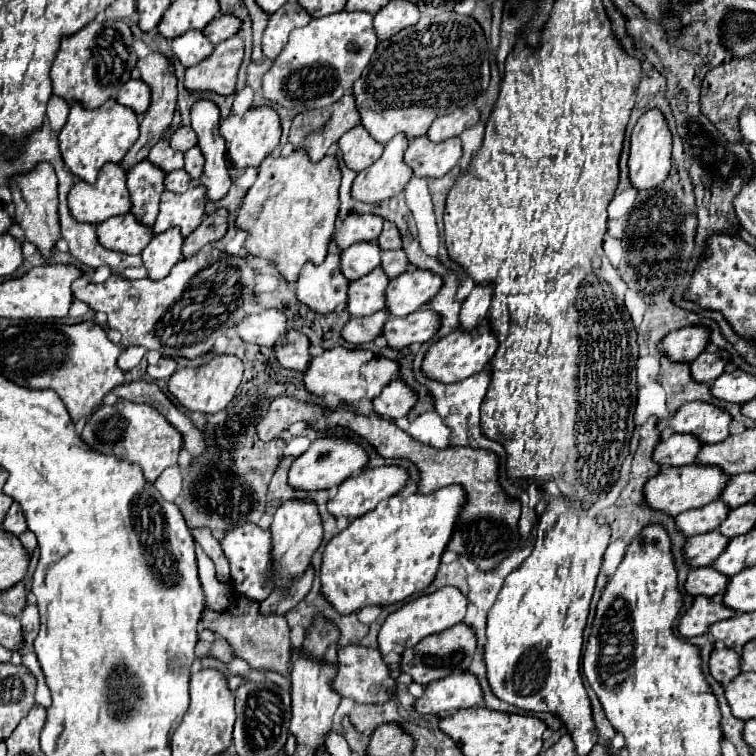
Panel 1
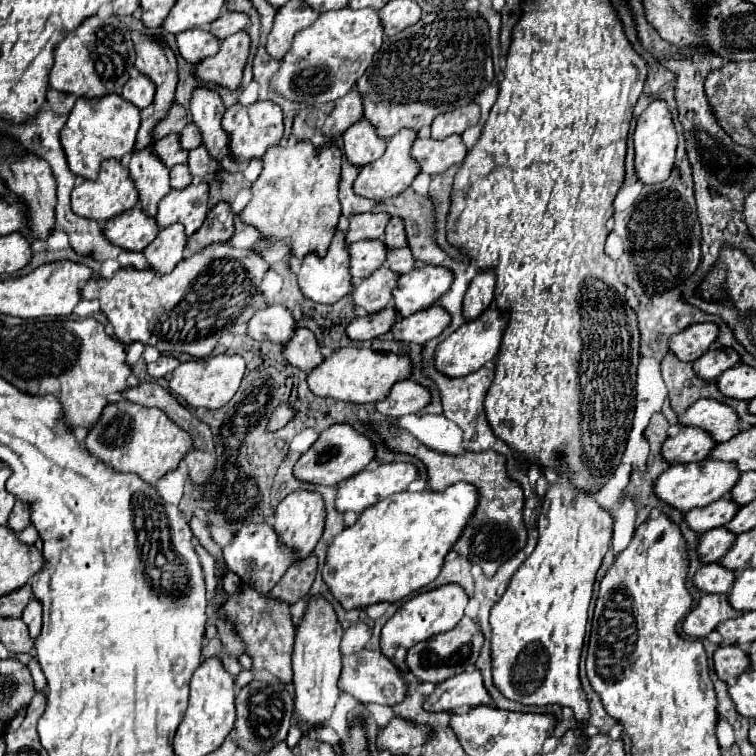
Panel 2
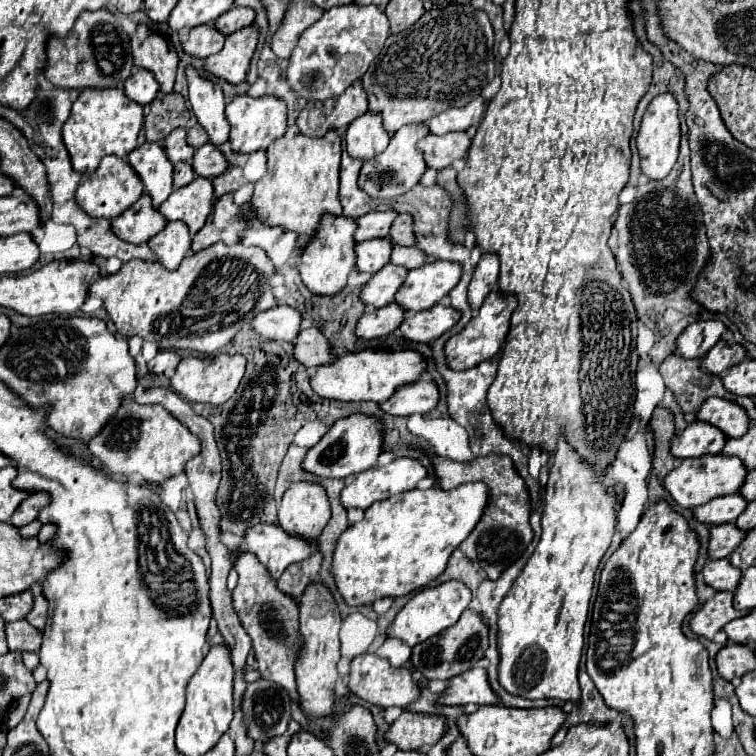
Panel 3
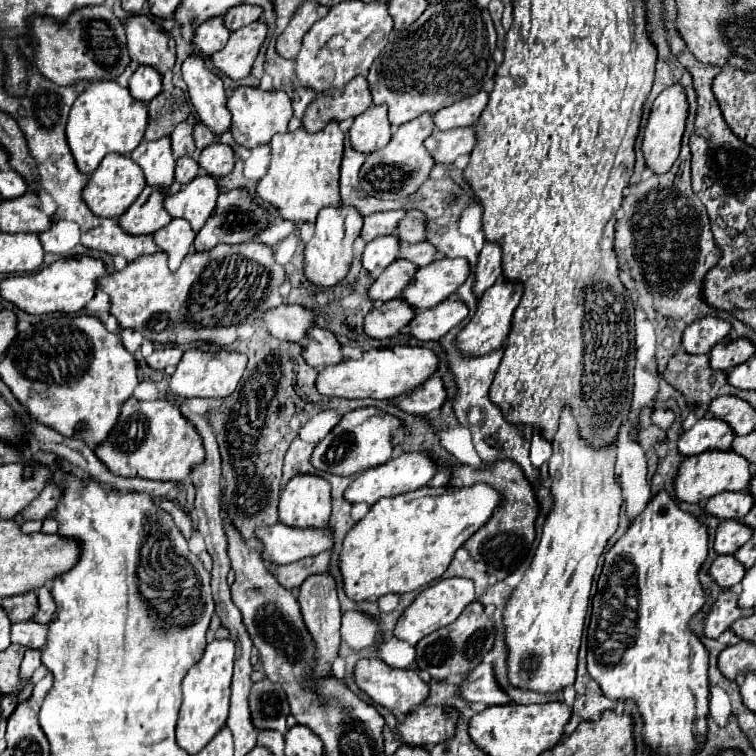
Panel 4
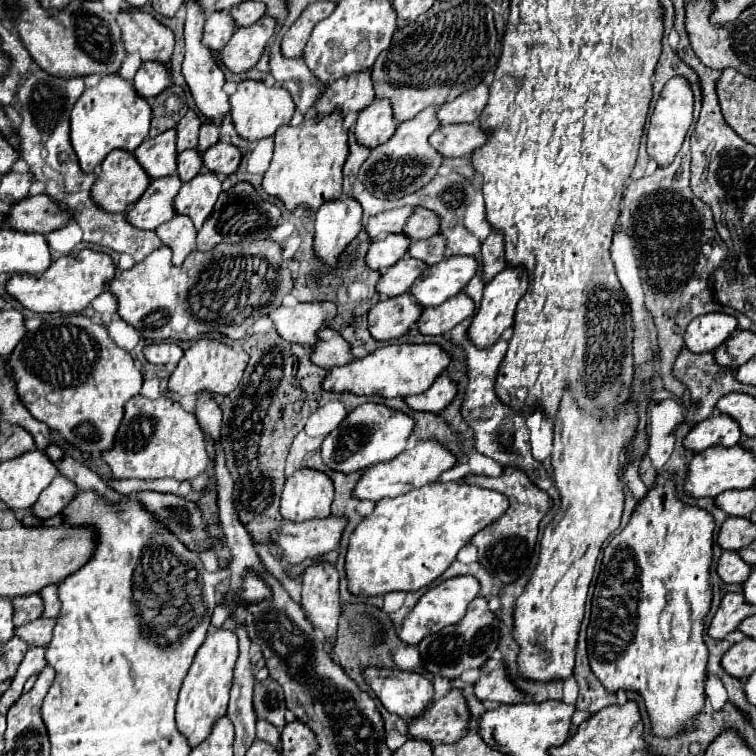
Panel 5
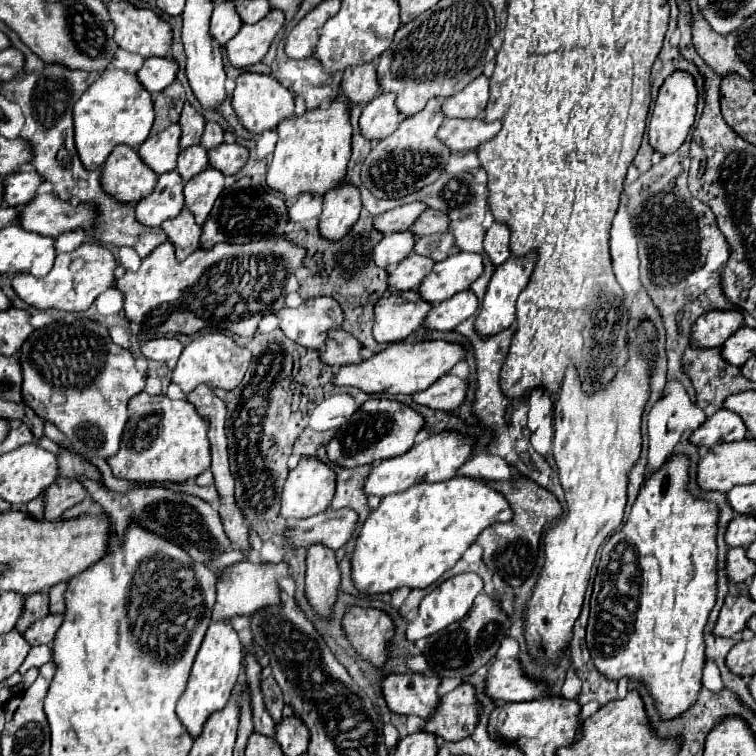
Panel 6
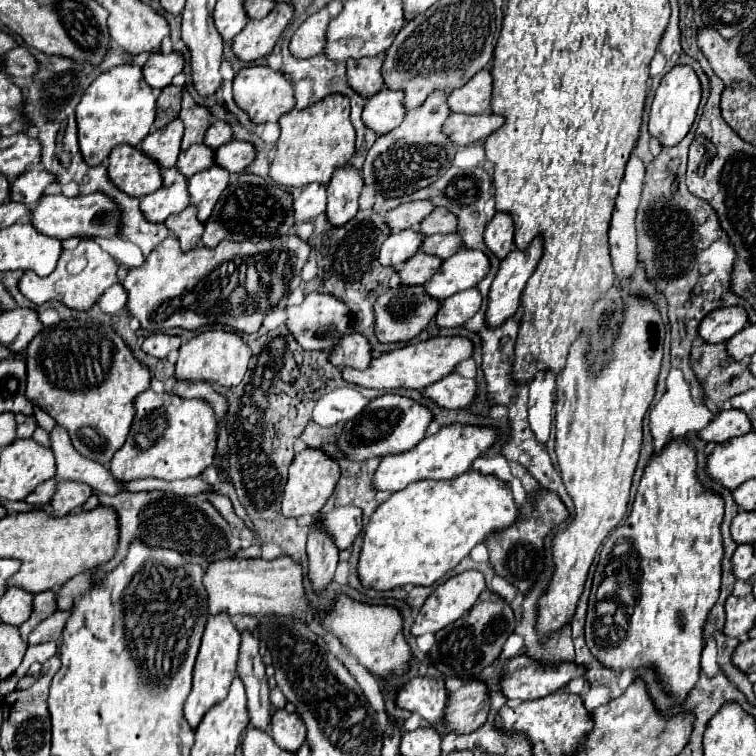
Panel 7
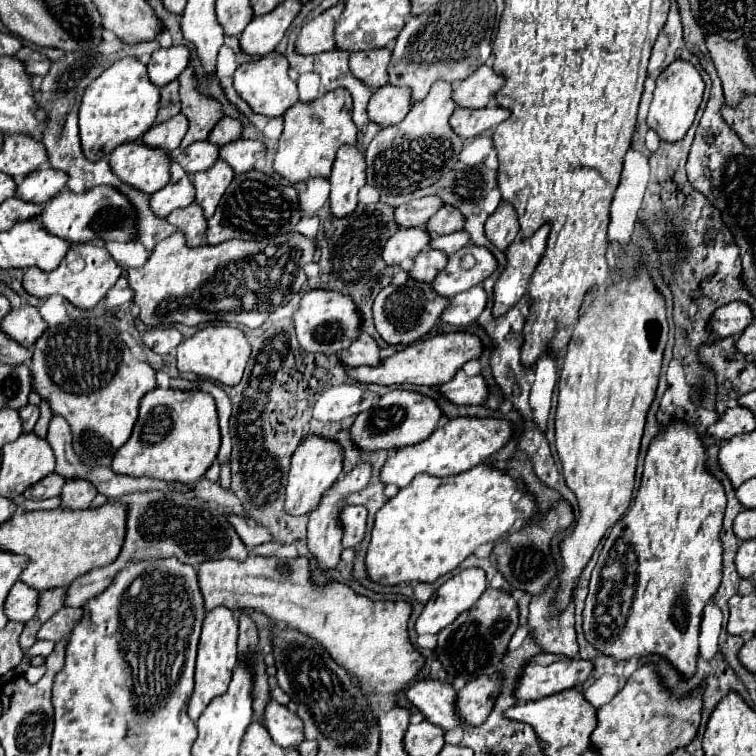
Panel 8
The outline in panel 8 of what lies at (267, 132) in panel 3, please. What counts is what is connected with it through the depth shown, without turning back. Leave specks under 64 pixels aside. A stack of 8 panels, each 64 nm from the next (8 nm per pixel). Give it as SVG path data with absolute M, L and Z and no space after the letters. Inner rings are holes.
M270 52L258 60L250 60L238 66L234 72L234 88L236 92L252 106L254 112L266 114L266 116L282 116L290 106L298 102L298 90L296 90L296 80L288 76L290 64L286 56L280 52Z

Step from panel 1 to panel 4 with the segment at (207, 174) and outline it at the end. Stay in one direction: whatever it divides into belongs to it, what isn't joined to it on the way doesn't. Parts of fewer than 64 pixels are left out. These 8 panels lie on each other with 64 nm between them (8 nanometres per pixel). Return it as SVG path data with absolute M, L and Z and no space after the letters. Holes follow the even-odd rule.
M198 52L184 60L182 76L200 120L216 134L226 132L230 128L230 110L226 106L228 96L220 76L206 66L206 60Z

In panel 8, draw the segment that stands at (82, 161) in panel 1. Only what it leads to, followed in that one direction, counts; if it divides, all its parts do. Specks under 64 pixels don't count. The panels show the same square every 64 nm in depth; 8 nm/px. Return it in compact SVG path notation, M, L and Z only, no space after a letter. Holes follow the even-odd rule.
M122 58L104 70L84 92L80 104L80 138L88 160L108 156L116 146L138 140L154 122L158 114L160 90L150 82L146 64L138 58Z

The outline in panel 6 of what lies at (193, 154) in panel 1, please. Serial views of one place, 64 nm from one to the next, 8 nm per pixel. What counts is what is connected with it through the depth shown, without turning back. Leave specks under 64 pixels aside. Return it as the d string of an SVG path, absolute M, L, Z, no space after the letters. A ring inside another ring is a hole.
M220 144L214 150L208 152L210 154L210 166L224 172L226 176L232 176L236 172L242 170L242 166L248 162L250 158L250 150L242 144Z

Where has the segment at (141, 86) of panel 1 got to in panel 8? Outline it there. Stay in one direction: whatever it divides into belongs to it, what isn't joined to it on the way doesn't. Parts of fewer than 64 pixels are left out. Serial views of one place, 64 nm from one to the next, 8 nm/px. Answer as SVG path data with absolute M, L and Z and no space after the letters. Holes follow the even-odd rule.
M186 46L160 48L152 54L148 62L148 76L158 88L162 88L168 82L176 80L188 66L188 62L190 62L190 48Z

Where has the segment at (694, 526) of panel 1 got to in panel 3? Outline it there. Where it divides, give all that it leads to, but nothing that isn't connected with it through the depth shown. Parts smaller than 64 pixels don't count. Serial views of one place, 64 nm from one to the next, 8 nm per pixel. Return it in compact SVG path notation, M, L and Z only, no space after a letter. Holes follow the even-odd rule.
M726 494L694 508L694 516L700 522L726 524L726 522L736 522L736 518L746 510L746 506L748 502L742 498L742 494Z

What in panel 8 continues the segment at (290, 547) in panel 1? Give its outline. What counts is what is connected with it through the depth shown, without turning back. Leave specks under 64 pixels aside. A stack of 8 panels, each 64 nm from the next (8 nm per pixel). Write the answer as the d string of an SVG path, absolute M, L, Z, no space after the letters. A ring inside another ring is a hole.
M318 434L306 436L298 448L292 454L292 466L290 466L290 476L288 476L288 486L286 486L286 512L300 516L308 514L314 510L320 502L320 496L324 490L328 490L342 474L342 446L336 440L322 438Z

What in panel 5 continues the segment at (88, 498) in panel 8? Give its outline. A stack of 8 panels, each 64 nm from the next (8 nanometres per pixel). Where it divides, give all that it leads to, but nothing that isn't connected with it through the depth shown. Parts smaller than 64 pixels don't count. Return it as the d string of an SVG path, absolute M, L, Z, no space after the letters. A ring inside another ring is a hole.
M58 474L52 480L52 484L40 494L38 502L34 504L34 514L40 516L42 520L50 520L56 514L60 514L64 506L68 506L76 494L78 494L78 488L74 486L74 482Z

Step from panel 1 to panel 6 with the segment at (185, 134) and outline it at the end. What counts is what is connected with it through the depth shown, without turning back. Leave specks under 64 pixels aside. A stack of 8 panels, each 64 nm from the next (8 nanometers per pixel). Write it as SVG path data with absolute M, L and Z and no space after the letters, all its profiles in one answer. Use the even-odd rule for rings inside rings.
M208 122L206 124L206 130L202 134L202 142L200 144L206 150L212 150L212 148L216 148L222 142L224 142L224 130L222 130L222 126L218 122Z

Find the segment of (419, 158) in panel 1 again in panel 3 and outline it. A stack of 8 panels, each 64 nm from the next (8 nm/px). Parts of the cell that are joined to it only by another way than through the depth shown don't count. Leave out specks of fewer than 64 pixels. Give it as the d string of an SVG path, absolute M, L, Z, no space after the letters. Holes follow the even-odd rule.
M452 132L444 136L428 134L424 140L418 142L418 148L424 152L428 168L446 168L452 166L454 160L464 158L466 150L470 150L472 138L468 132Z

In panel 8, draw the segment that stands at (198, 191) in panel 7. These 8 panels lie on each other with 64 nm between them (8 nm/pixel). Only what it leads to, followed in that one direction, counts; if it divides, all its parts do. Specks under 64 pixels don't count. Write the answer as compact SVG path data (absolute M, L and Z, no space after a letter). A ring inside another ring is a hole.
M218 160L210 170L204 170L202 174L192 176L192 184L196 188L196 204L204 208L206 218L214 214L232 178L234 178L234 170L224 160Z

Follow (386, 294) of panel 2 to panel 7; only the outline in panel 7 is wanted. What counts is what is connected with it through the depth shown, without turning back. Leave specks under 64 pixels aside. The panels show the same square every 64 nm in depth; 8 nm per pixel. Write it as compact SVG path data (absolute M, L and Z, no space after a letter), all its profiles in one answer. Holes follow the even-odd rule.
M416 252L400 270L402 284L420 284L426 286L430 278L438 272L438 266L442 264L442 258L434 258L434 254L422 254Z

